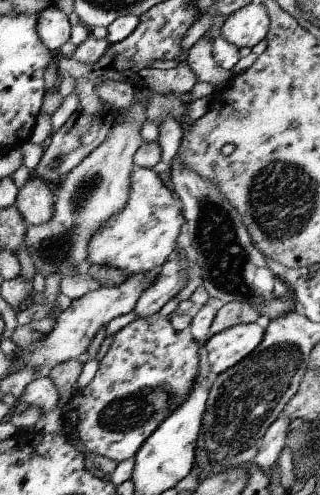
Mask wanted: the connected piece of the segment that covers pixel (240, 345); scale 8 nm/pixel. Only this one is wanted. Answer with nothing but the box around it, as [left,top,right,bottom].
[203,322,265,375]

